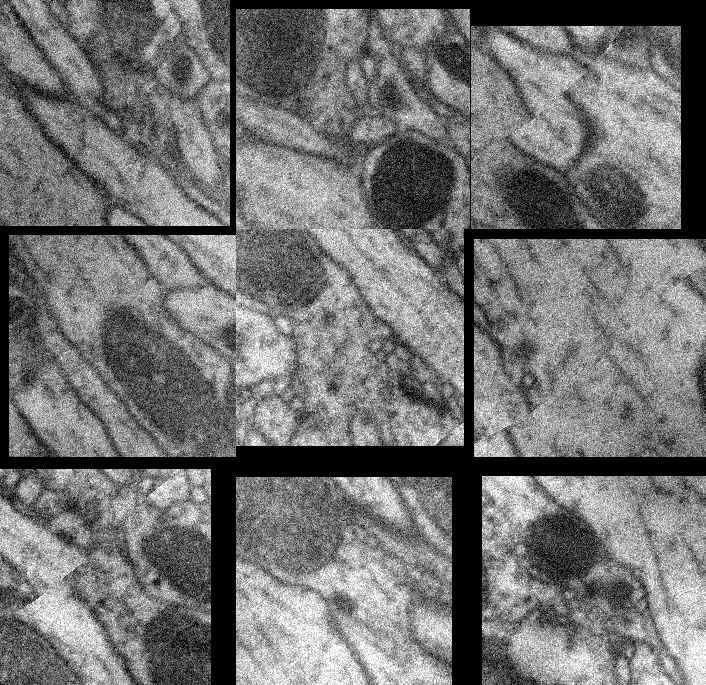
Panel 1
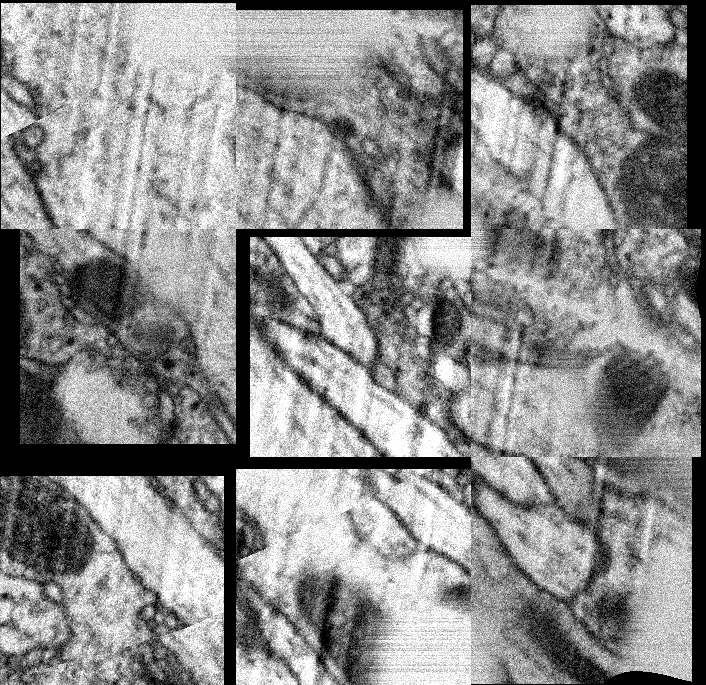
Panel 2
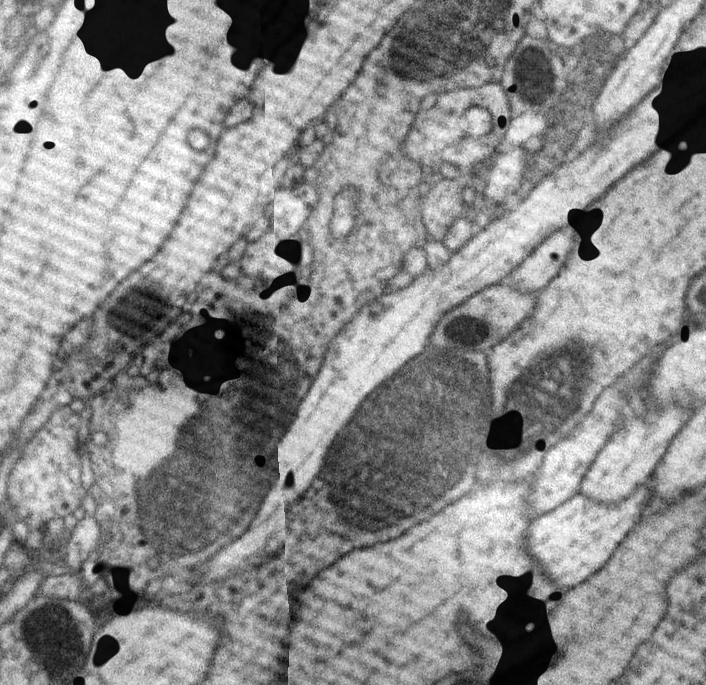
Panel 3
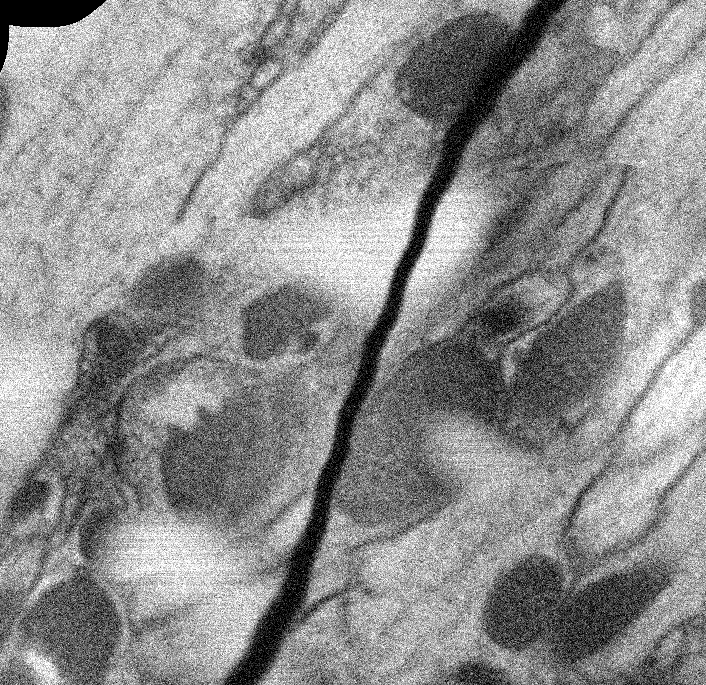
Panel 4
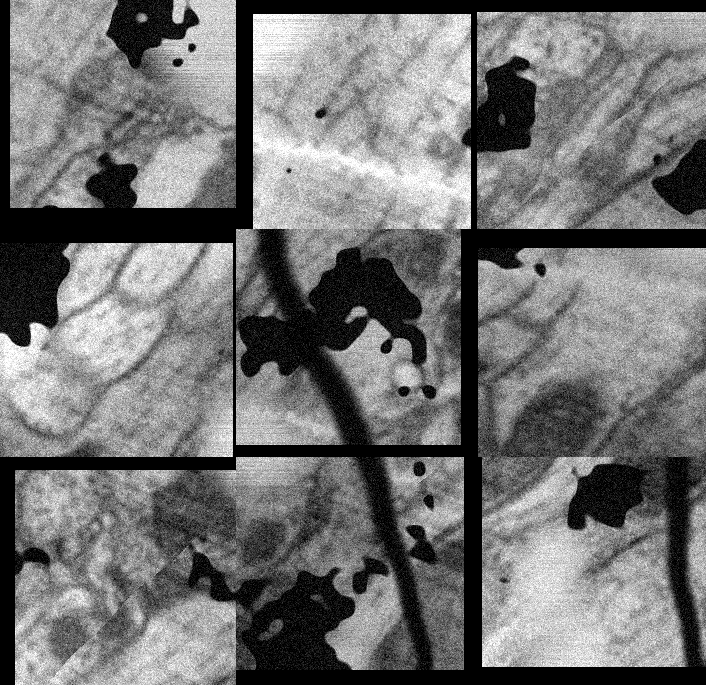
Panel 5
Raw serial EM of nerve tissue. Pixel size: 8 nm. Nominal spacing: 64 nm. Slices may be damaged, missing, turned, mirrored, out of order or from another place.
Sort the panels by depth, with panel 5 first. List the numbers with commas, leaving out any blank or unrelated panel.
5, 3, 2, 1, 4

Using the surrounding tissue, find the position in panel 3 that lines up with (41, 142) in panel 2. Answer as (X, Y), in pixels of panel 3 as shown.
(189, 145)

